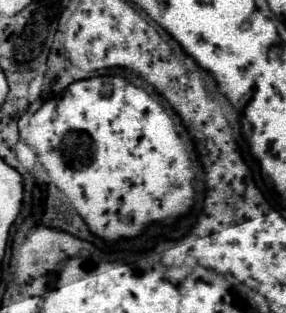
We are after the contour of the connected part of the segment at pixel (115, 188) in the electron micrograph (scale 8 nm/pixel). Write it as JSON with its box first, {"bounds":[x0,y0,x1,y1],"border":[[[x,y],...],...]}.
{"bounds":[26,75,196,243],"border":[[[98,75],[98,77],[90,77],[90,79],[84,79],[74,81],[72,85],[66,87],[66,91],[58,97],[58,99],[52,99],[52,101],[46,101],[36,113],[34,117],[30,119],[30,131],[28,131],[28,137],[26,137],[26,143],[36,151],[38,155],[38,161],[46,167],[48,175],[52,177],[52,181],[56,183],[56,187],[68,197],[68,201],[72,203],[72,207],[80,213],[80,217],[84,219],[84,223],[88,225],[88,229],[104,239],[106,243],[114,243],[118,241],[120,237],[122,239],[132,239],[132,237],[138,237],[142,235],[150,223],[162,223],[162,225],[172,225],[176,219],[184,217],[192,205],[194,205],[194,197],[196,197],[196,189],[192,185],[192,181],[195,179],[195,174],[190,163],[188,153],[186,153],[185,144],[178,135],[176,127],[174,127],[174,115],[165,110],[161,105],[158,96],[146,91],[143,87],[136,87],[132,83],[128,83],[126,79],[122,77],[116,77],[116,75]]]}

